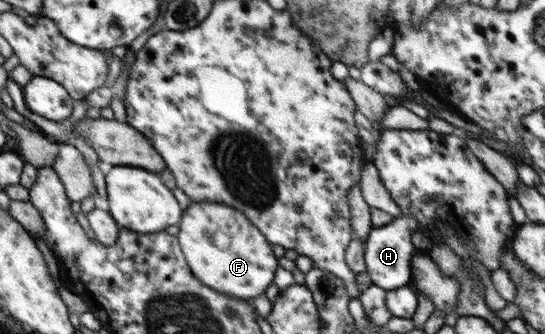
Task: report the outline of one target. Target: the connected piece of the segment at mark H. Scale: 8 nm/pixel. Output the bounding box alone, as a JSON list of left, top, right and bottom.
[364,215,418,291]

